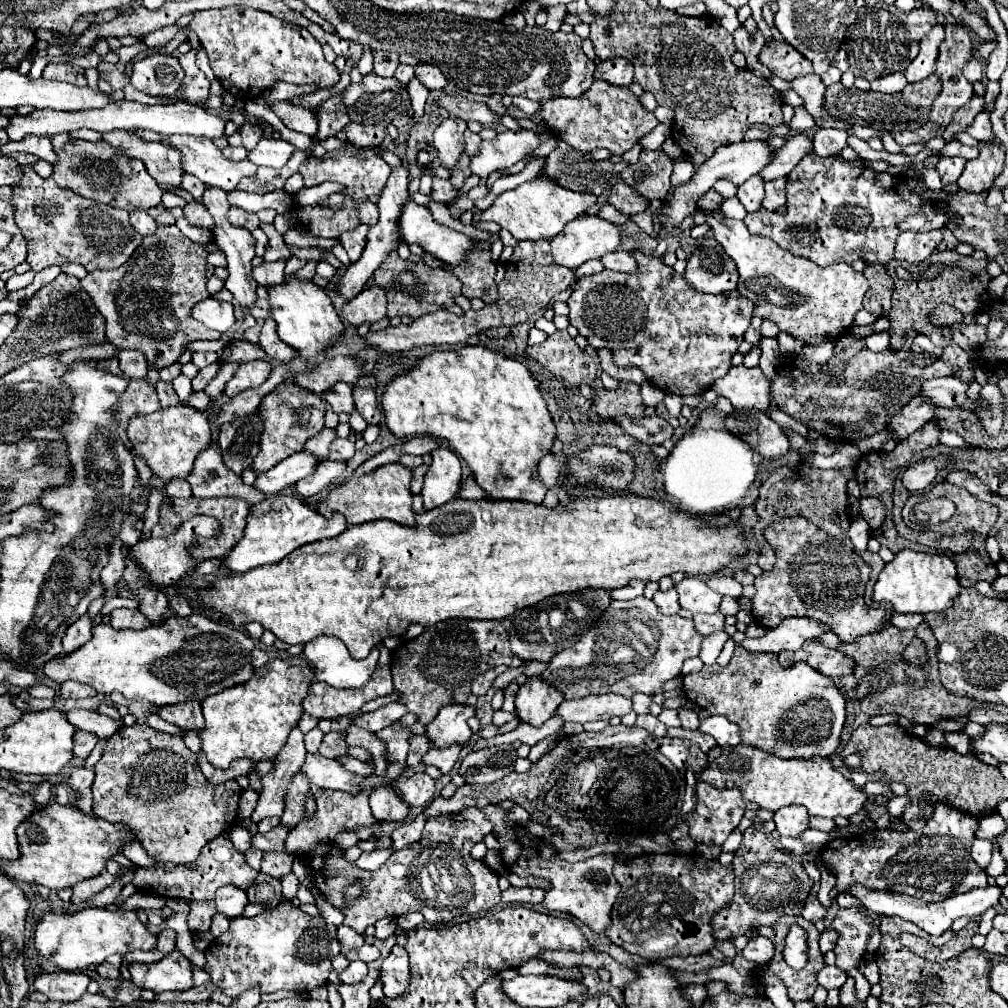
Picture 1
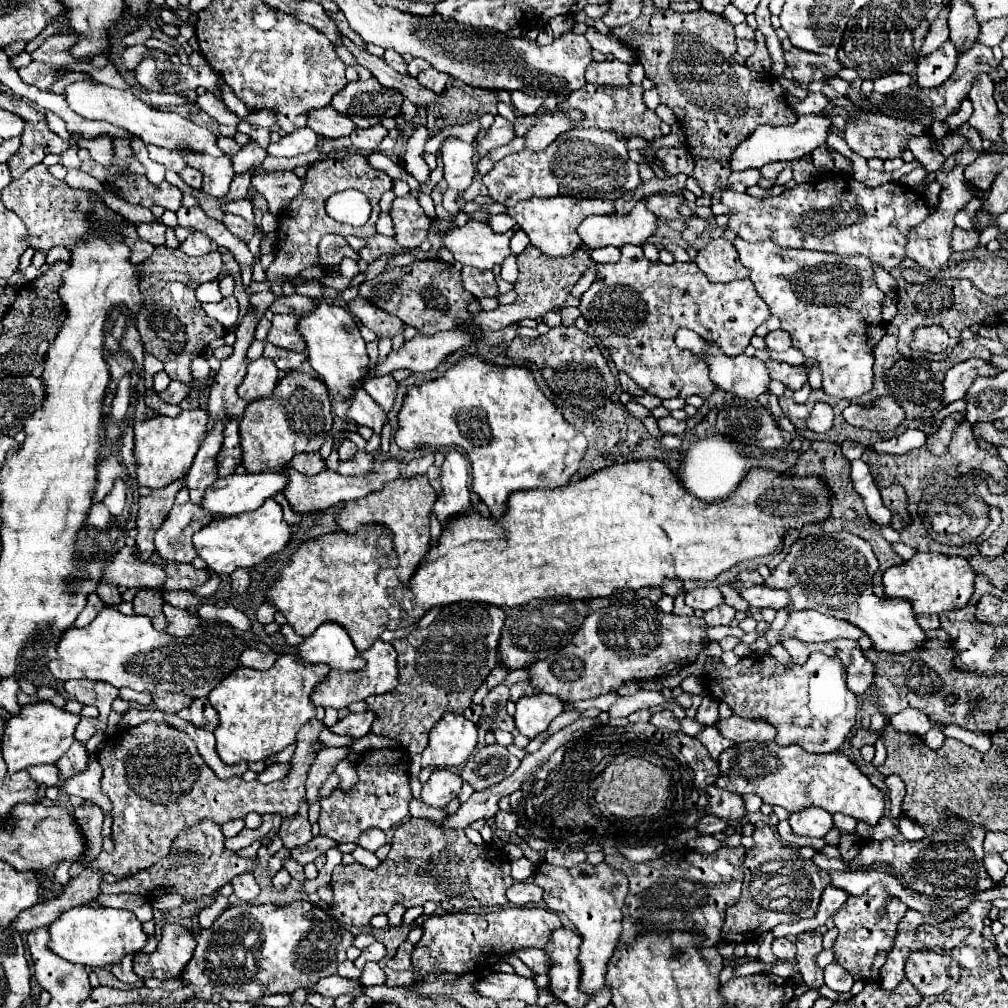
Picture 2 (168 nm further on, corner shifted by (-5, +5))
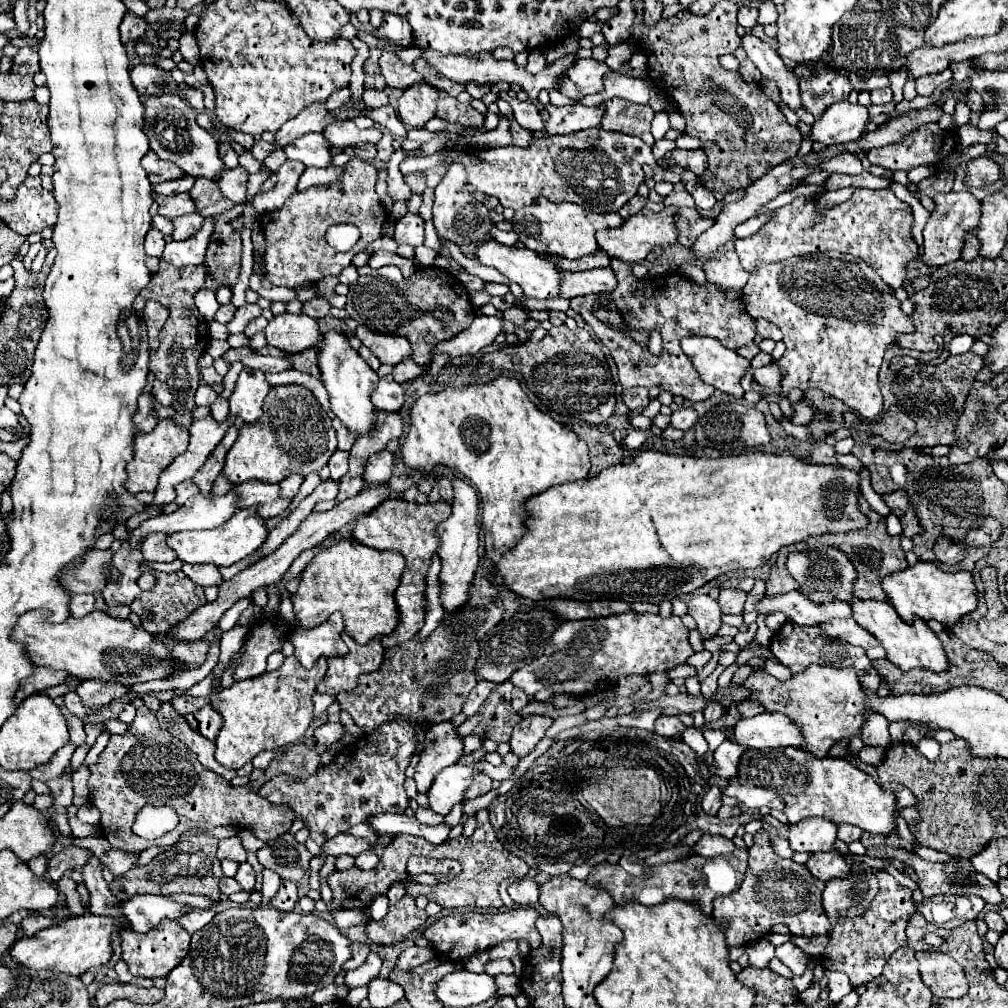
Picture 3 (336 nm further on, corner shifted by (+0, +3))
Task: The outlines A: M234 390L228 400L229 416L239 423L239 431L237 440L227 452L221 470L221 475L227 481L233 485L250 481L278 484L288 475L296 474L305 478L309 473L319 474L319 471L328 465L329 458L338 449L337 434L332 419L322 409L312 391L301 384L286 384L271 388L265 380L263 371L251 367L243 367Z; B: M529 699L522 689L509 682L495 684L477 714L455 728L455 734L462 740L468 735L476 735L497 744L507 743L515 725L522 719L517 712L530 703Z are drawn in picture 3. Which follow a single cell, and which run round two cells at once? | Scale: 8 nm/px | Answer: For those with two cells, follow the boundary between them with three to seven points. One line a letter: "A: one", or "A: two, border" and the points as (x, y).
A: two, border (271, 388), (262, 402), (262, 412), (259, 417), (252, 422), (239, 425)
B: two, border (514, 687), (511, 690), (511, 707), (516, 712)

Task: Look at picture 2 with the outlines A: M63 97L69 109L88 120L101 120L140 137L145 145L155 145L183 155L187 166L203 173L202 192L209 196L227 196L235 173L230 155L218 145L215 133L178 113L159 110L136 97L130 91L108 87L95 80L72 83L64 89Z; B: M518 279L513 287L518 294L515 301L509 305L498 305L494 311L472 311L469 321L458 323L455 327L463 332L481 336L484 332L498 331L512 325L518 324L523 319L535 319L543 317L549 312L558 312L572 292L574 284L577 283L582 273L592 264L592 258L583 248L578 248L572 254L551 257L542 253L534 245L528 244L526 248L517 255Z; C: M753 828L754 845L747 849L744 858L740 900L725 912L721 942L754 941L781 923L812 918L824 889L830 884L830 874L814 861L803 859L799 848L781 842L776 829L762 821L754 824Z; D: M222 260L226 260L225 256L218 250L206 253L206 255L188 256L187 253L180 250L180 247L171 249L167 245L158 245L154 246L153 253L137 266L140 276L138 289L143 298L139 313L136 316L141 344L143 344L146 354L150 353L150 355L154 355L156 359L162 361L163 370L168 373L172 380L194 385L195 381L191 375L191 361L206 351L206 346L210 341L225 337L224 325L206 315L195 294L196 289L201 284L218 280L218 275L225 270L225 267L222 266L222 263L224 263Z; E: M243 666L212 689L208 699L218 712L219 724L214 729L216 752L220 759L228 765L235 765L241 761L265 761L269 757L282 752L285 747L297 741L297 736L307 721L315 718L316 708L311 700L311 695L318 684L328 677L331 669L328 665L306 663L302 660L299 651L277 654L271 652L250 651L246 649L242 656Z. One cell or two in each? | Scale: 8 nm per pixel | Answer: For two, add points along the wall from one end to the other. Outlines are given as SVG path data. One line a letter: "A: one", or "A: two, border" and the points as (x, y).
A: two, border (183, 155), (205, 155), (227, 155)
B: one
C: one
D: one
E: two, border (277, 654), (273, 663), (267, 668), (258, 669), (243, 666)

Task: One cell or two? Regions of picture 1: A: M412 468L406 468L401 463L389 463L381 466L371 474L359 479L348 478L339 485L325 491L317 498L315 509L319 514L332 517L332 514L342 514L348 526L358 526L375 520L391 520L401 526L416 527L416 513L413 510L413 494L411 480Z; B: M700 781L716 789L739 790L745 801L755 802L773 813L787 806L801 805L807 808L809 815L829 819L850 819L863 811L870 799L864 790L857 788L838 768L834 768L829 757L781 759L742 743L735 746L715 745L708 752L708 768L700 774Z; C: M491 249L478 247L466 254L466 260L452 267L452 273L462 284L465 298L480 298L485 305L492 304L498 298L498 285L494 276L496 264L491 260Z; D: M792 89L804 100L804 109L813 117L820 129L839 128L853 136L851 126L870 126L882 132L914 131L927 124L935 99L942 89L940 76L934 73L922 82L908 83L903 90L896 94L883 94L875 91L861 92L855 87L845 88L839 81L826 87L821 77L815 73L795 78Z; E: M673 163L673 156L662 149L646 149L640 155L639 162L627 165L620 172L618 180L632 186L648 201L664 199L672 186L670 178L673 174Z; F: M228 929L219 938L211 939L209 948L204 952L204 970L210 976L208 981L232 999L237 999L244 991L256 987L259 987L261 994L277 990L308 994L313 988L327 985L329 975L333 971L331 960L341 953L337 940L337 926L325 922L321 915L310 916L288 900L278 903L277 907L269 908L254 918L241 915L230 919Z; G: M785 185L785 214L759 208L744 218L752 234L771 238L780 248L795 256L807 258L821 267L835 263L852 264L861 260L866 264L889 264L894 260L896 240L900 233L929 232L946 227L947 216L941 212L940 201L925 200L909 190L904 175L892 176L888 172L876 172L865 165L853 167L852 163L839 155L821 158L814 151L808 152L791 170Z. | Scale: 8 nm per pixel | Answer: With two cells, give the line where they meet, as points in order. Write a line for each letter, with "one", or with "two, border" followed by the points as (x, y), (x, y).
A: one
B: one
C: one
D: two, border (827, 87), (824, 91), (823, 107), (834, 117), (847, 120), (852, 124)
E: one
F: one
G: one

